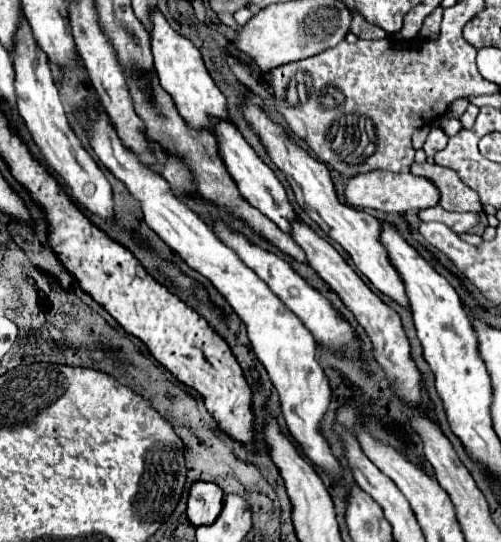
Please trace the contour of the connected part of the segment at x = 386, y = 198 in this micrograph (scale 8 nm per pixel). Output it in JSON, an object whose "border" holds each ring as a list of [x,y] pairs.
{"border":[[[372,170],[372,172],[350,178],[344,188],[344,198],[346,198],[348,206],[354,206],[354,208],[372,208],[372,210],[390,212],[390,214],[394,214],[394,212],[404,214],[408,208],[422,210],[422,208],[436,206],[438,190],[434,188],[434,184],[430,180],[414,176],[410,172],[392,174],[392,172],[384,172],[384,170]]]}

